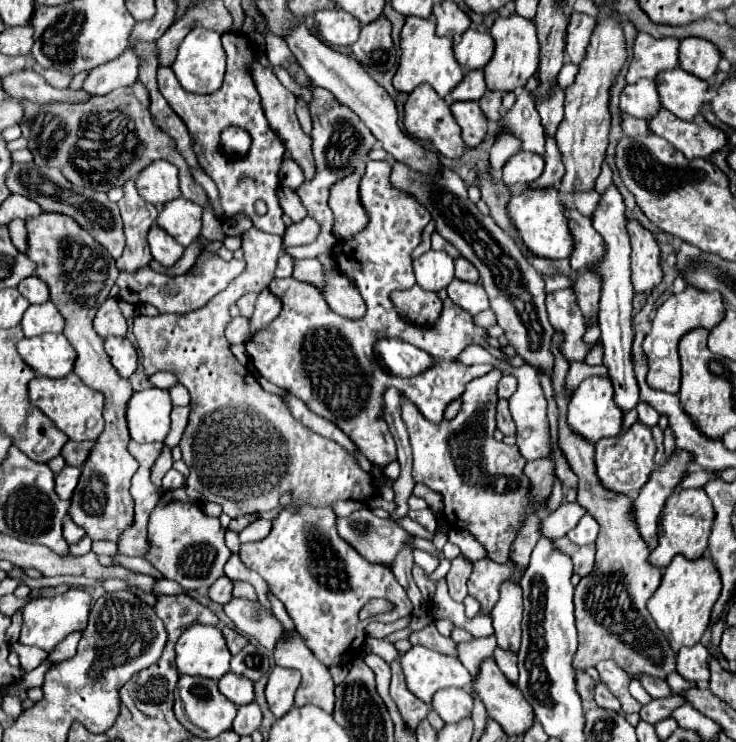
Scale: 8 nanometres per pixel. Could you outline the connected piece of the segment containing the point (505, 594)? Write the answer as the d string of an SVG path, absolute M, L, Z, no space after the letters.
M508 580L500 588L500 598L492 610L494 636L500 648L518 652L522 622L522 588L520 582Z

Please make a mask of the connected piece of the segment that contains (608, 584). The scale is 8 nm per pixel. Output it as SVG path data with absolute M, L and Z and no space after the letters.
M554 332L550 350L554 354L552 368L552 388L558 406L558 446L568 458L572 472L578 476L578 504L584 506L590 516L600 524L600 536L596 540L596 566L592 574L584 576L574 592L576 606L576 628L578 628L578 650L574 656L574 666L586 670L602 660L614 660L628 674L650 674L654 678L666 680L668 674L676 672L676 652L670 648L664 632L648 616L646 600L660 586L662 570L648 562L648 548L636 526L632 522L632 502L628 496L616 496L614 492L604 492L596 480L594 470L594 446L576 434L568 422L568 402L572 392L566 388L566 376L570 362L564 358L560 346L564 336Z

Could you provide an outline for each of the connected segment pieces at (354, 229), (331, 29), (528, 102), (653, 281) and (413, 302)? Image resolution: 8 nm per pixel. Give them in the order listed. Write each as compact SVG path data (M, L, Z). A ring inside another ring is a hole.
M354 172L332 186L330 208L334 212L334 236L336 240L350 240L362 232L368 224L368 212L360 202L362 172Z
M334 8L334 10L318 10L314 14L316 30L324 42L330 46L352 46L358 40L362 24L348 12Z
M526 86L520 90L516 104L498 124L502 122L504 128L512 128L512 132L516 132L516 136L522 138L524 150L544 154L544 130L540 124L540 114L534 108L534 96Z
M628 220L628 234L632 240L632 284L634 292L650 292L662 280L660 246L650 230L638 220Z
M414 286L408 292L394 292L392 302L396 304L396 310L402 318L418 326L432 326L442 312L440 296L420 286Z

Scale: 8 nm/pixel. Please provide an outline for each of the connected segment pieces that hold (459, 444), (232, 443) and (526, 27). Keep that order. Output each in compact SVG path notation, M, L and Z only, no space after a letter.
M490 370L472 380L464 390L458 416L450 422L428 424L416 406L404 394L400 396L400 416L408 426L414 454L414 480L442 494L448 526L474 534L494 562L508 562L510 544L520 528L522 514L532 510L528 504L528 478L522 472L526 464L524 456L518 448L494 440L498 404L496 386L502 374L502 370Z
M250 228L244 232L242 250L244 260L248 264L246 270L236 280L232 280L232 284L226 290L216 294L204 308L180 316L134 316L134 336L144 358L142 364L146 376L152 376L162 370L172 372L178 378L178 382L188 388L192 396L190 422L180 440L182 458L190 468L190 476L186 480L186 494L198 502L218 502L230 518L248 512L262 514L274 510L278 506L278 498L284 492L290 492L292 500L302 500L304 504L314 508L332 506L338 500L368 502L378 494L378 488L374 484L374 478L360 468L356 458L334 440L324 438L306 428L302 422L294 420L286 404L276 394L266 392L230 352L228 340L224 338L224 326L230 320L228 308L236 304L236 300L246 292L260 292L270 284L270 280L274 278L278 256L282 252L282 238L276 234L262 232L258 228Z
M512 14L506 18L496 18L490 28L490 34L496 42L496 50L494 50L492 60L484 66L484 76L486 76L488 88L506 92L506 90L516 90L518 86L524 86L538 68L540 44L538 44L534 22L526 20L518 14Z

